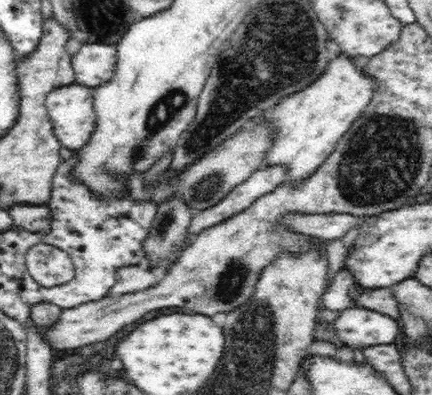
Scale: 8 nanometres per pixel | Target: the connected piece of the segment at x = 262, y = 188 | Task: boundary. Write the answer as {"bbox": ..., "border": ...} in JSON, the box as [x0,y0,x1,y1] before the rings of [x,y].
{"bbox":[189,165,285,236],"border":[[[267,165],[255,171],[244,183],[237,185],[216,205],[196,213],[189,225],[189,233],[194,236],[206,227],[212,227],[240,211],[250,207],[259,197],[270,193],[285,180],[284,165]]]}

